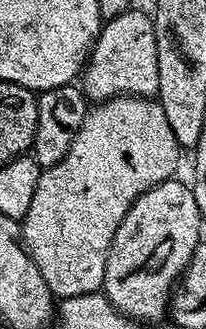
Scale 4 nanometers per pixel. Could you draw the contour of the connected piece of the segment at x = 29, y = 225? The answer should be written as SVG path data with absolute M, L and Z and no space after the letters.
M119 95L113 99L97 102L89 110L88 116L82 121L82 125L66 153L66 157L62 157L62 161L58 161L58 165L41 170L38 177L38 189L34 189L34 198L30 201L30 209L26 209L26 217L22 221L23 248L34 261L34 265L38 265L38 273L42 273L42 281L46 281L46 285L52 290L53 296L60 299L69 299L79 295L95 295L103 288L106 257L110 253L114 233L118 233L118 225L122 225L122 217L126 217L130 205L134 205L136 198L142 193L146 193L146 189L171 179L177 174L176 166L180 163L180 154L182 154L180 143L175 139L173 130L170 129L162 105L155 98L139 95Z

